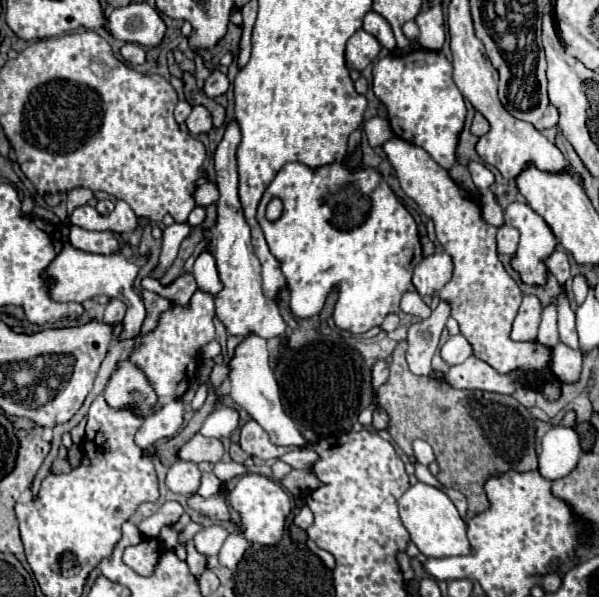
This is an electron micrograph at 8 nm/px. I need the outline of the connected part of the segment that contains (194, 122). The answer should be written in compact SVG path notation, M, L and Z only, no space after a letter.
M196 105L190 113L190 117L186 119L186 127L192 135L208 133L212 129L212 117L210 117L208 109L204 105Z

